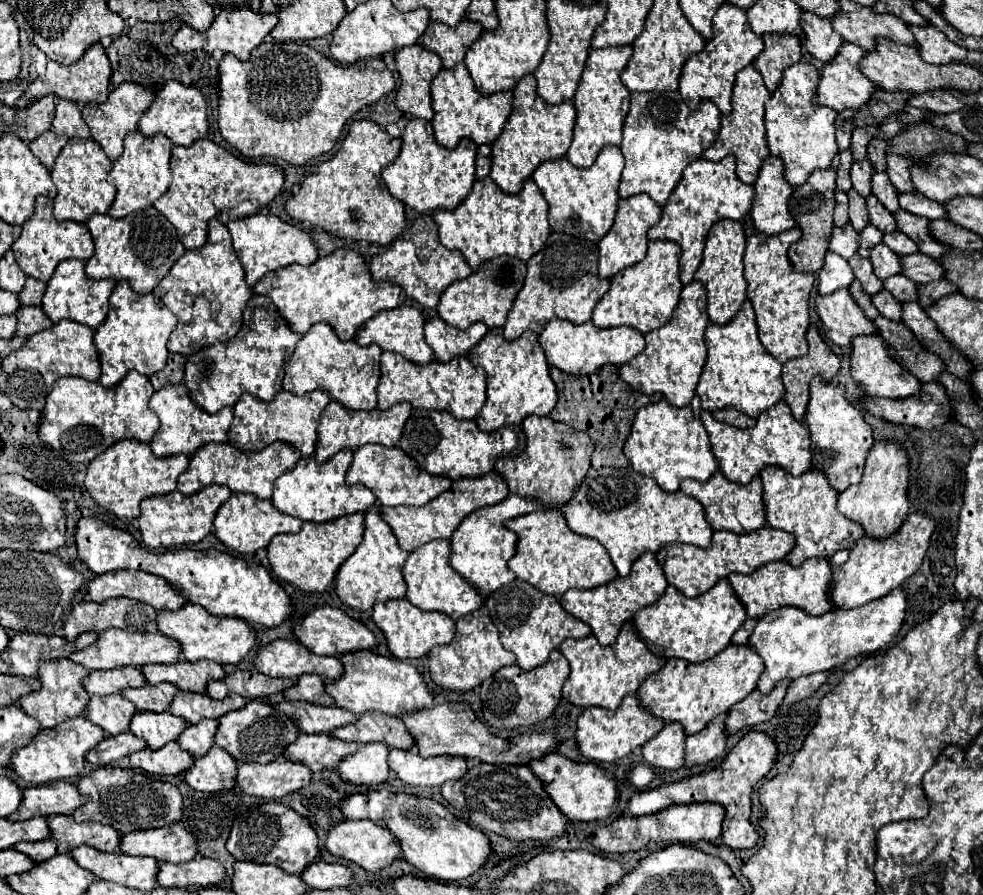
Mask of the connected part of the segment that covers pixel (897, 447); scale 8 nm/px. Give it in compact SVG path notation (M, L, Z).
M881 440L871 448L871 452L867 456L861 482L839 494L837 508L849 520L859 520L859 524L863 524L867 536L873 536L873 538L891 536L895 530L899 530L899 526L903 524L903 520L909 512L907 488L909 488L907 450L899 442Z

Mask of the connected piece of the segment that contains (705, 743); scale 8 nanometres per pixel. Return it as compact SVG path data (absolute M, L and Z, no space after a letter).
M727 714L717 716L701 732L687 736L685 740L687 742L687 754L685 754L687 766L707 764L725 752L725 744L727 744L725 720L727 720Z

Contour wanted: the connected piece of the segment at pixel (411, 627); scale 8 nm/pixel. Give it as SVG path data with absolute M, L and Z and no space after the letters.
M407 598L377 602L373 606L373 620L383 630L389 650L401 660L421 658L433 646L449 644L455 636L455 622L449 616L443 616L443 612L423 612L421 608L413 606Z

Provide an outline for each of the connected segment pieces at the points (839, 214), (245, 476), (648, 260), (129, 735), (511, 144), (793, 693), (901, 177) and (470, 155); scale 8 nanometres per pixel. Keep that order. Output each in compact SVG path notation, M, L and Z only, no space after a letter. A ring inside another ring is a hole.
M837 190L837 206L835 206L835 226L845 226L847 222L847 194Z
M275 442L259 452L243 452L231 444L205 444L195 450L195 454L189 460L189 468L179 476L177 490L185 496L197 492L201 486L209 484L223 484L231 488L233 492L247 492L255 494L259 498L271 498L273 494L273 482L289 468L295 466L295 462L301 458L301 452L287 444L287 442Z
M651 240L645 260L631 268L625 268L623 272L617 272L611 278L611 288L593 310L593 324L599 328L631 326L647 334L649 330L655 330L671 320L675 308L679 306L681 288L683 284L679 280L679 244L671 244L671 240Z
M125 732L125 734L117 734L117 736L107 736L103 738L97 748L93 748L87 754L87 760L97 764L97 766L107 766L115 760L121 760L133 752L145 750L147 744L143 744L143 740L139 740L133 732Z
M533 74L523 76L513 90L513 112L505 122L499 138L493 142L489 176L503 192L513 192L513 194L519 192L525 178L529 178L541 162L561 158L569 150L573 138L573 124L575 124L573 102L535 106L537 98L539 96L537 96L535 76Z
M819 672L819 674L811 674L811 676L801 676L799 680L793 680L789 690L787 690L787 696L785 696L785 704L793 704L797 700L803 700L807 696L811 696L821 684L827 682L831 672Z
M897 154L887 156L887 174L899 192L915 192L915 186L911 184L911 168L913 168L911 158Z
M411 118L407 122L401 138L403 138L403 146L399 156L391 166L387 166L381 172L381 178L389 188L391 196L415 208L421 214L437 208L449 210L449 208L455 208L459 202L463 202L463 198L471 192L475 182L477 144L473 140L463 138L461 144L457 144L457 148L453 150L439 146L433 136L431 124L419 118Z

